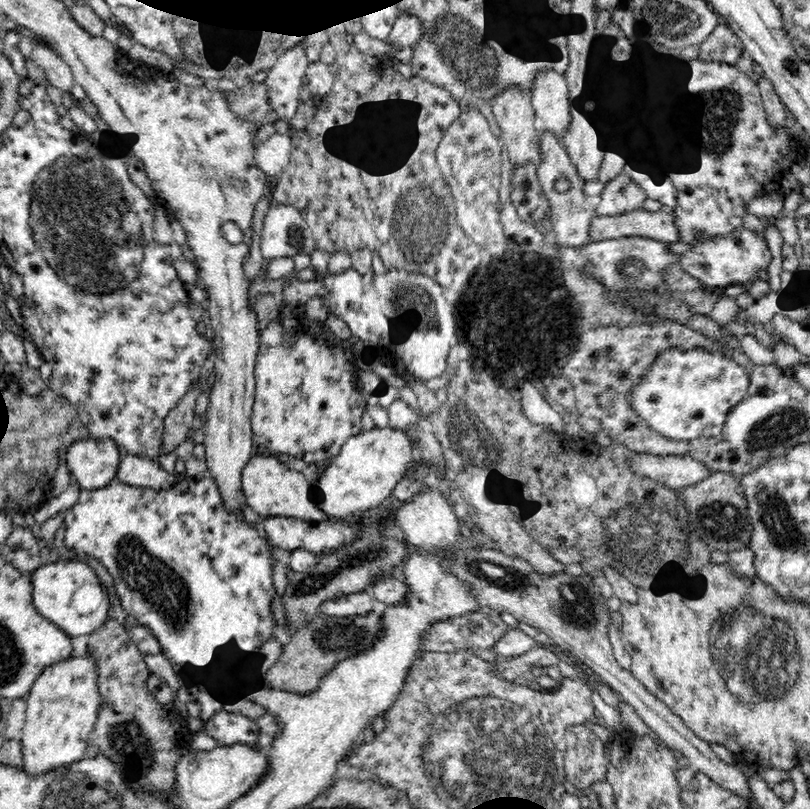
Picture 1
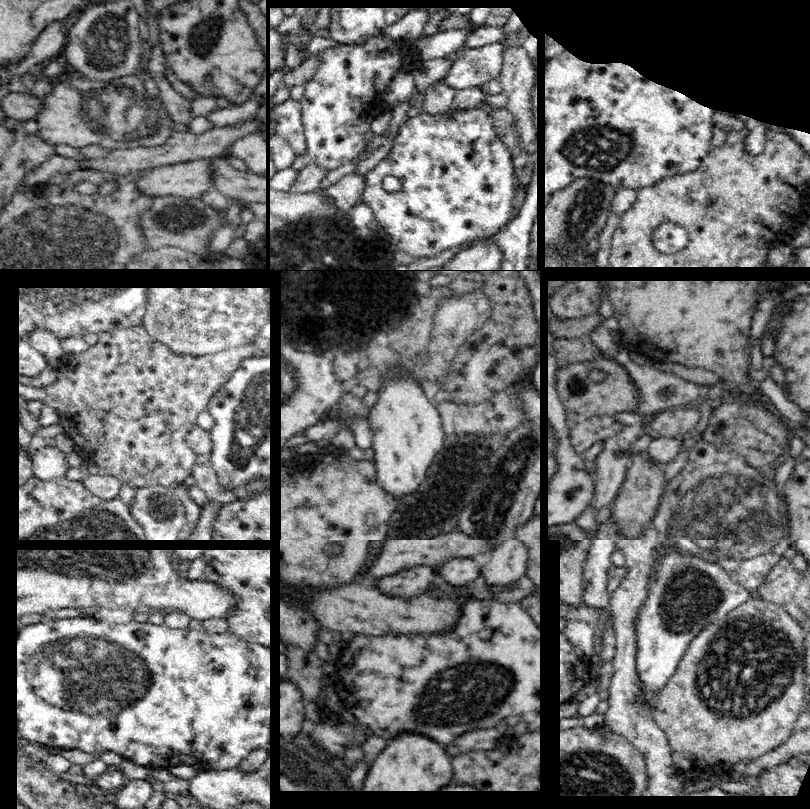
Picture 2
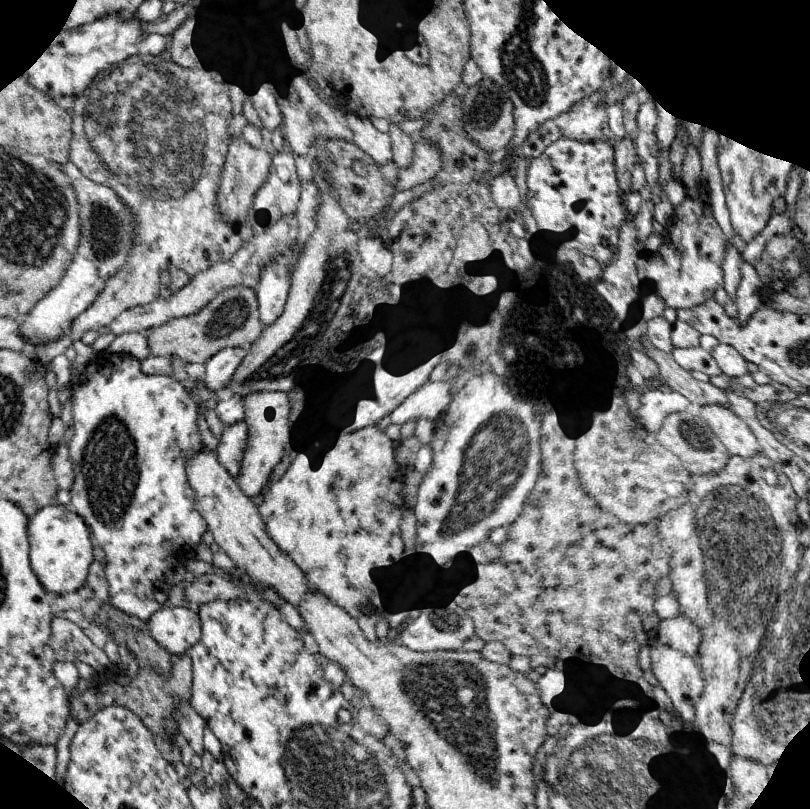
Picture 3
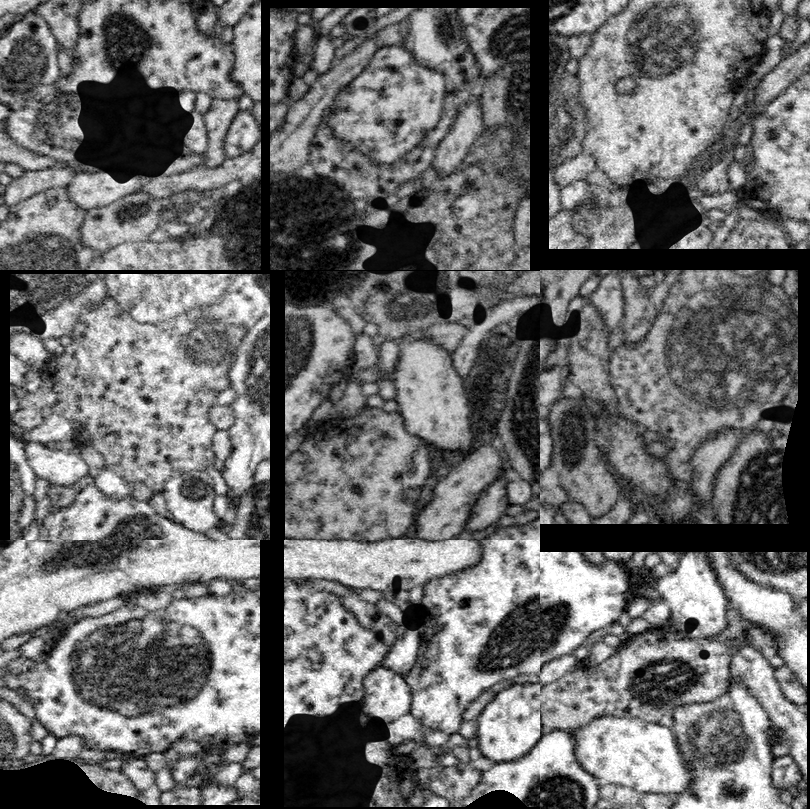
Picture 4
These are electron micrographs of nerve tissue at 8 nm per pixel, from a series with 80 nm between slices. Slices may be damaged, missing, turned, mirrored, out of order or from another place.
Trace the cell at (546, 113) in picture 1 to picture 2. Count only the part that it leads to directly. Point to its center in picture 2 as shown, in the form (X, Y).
(190, 179)

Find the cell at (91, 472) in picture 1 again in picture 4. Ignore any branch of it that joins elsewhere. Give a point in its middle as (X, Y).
(386, 695)

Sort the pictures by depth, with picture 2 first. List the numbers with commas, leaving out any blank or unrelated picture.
2, 3, 4, 1

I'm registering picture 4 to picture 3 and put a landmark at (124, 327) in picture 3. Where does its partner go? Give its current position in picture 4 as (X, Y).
(632, 513)

